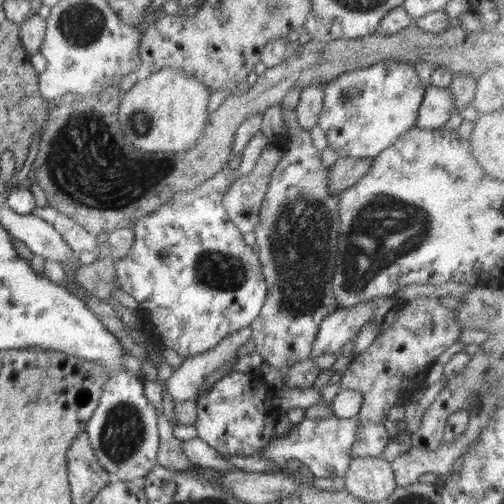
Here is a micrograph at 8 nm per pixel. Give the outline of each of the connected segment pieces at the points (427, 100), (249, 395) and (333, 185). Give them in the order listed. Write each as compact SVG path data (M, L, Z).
M431 85L426 87L415 127L432 129L446 126L450 117L455 114L453 101L448 89Z
M234 371L226 374L217 380L210 390L200 395L196 399L196 410L198 410L198 418L196 418L195 427L197 436L212 448L218 449L223 455L230 456L250 456L250 454L258 453L264 448L275 436L277 421L280 417L280 408L276 406L277 390L266 383L261 374L256 371Z
M339 157L334 164L328 168L327 192L330 196L338 197L346 188L350 188L363 179L370 165L372 158L350 158Z

